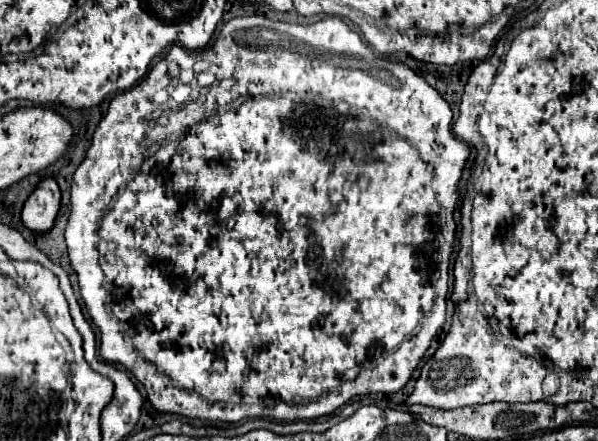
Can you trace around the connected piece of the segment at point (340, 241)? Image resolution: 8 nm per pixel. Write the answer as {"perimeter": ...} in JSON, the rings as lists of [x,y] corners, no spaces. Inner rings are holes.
{"perimeter":[[[239,17],[239,19],[231,19],[229,23],[225,23],[223,25],[223,31],[221,33],[233,33],[233,37],[231,39],[225,39],[225,37],[219,37],[217,39],[217,63],[215,63],[215,67],[217,67],[217,79],[221,79],[221,81],[215,81],[213,85],[209,85],[209,87],[199,87],[197,83],[193,85],[193,91],[187,91],[189,93],[189,97],[185,95],[185,97],[181,97],[181,91],[175,91],[175,87],[179,85],[179,73],[183,73],[185,69],[189,69],[189,63],[194,63],[195,61],[199,60],[203,56],[203,52],[201,55],[198,55],[197,52],[186,52],[186,49],[183,47],[173,47],[173,51],[171,53],[167,53],[167,57],[165,59],[161,59],[157,65],[153,65],[151,67],[151,71],[133,87],[133,89],[129,89],[129,91],[123,91],[123,93],[117,93],[117,97],[111,101],[111,105],[109,105],[109,111],[107,111],[107,115],[101,119],[101,123],[97,125],[97,131],[95,131],[95,135],[93,135],[93,141],[91,141],[91,147],[87,149],[87,157],[85,157],[85,161],[77,167],[77,171],[75,171],[75,175],[73,175],[73,185],[71,185],[71,215],[69,215],[69,223],[67,223],[67,229],[65,229],[65,241],[67,241],[67,249],[69,249],[69,261],[71,261],[71,265],[73,265],[73,269],[75,269],[75,273],[77,273],[77,277],[79,277],[79,289],[81,289],[81,297],[83,297],[83,301],[85,301],[85,307],[87,307],[87,313],[91,315],[91,319],[93,319],[93,323],[99,327],[99,331],[101,331],[101,345],[99,345],[99,351],[101,351],[101,357],[107,361],[107,363],[119,363],[119,365],[123,365],[125,369],[129,369],[135,377],[137,377],[137,381],[141,381],[143,385],[145,385],[145,389],[147,389],[147,393],[149,393],[149,401],[151,401],[151,405],[157,409],[157,411],[163,411],[163,413],[177,413],[177,415],[185,415],[185,417],[189,417],[189,419],[205,419],[205,421],[227,421],[227,423],[237,423],[239,419],[243,419],[243,417],[265,417],[265,413],[269,413],[269,417],[271,419],[275,419],[275,421],[285,421],[285,423],[289,423],[289,421],[301,421],[301,419],[313,419],[313,413],[309,413],[309,409],[301,409],[301,405],[275,405],[273,409],[265,409],[265,407],[259,407],[259,405],[249,405],[246,403],[253,403],[253,401],[259,401],[259,399],[267,399],[267,397],[271,397],[271,399],[279,399],[279,401],[285,401],[285,403],[301,403],[301,401],[309,401],[309,399],[317,399],[317,397],[321,397],[323,393],[327,393],[327,391],[331,391],[333,387],[337,387],[337,383],[341,383],[341,381],[347,381],[347,379],[353,379],[353,381],[349,381],[349,385],[341,385],[341,389],[335,389],[333,393],[329,393],[329,397],[321,397],[321,403],[335,403],[337,405],[337,409],[343,405],[343,403],[347,403],[351,397],[355,397],[355,395],[363,395],[363,393],[371,393],[371,391],[383,391],[383,393],[395,393],[395,391],[399,391],[407,381],[409,381],[409,377],[411,377],[411,371],[417,367],[417,363],[419,363],[419,359],[425,355],[425,351],[427,351],[427,347],[429,347],[429,343],[431,343],[431,339],[441,331],[441,327],[443,327],[443,323],[445,323],[445,295],[447,295],[447,279],[449,279],[449,275],[447,275],[447,271],[441,271],[439,273],[439,267],[437,267],[437,261],[435,261],[435,253],[439,251],[439,263],[441,263],[441,247],[443,247],[443,237],[445,237],[445,233],[449,233],[447,235],[447,257],[449,257],[449,245],[453,243],[453,239],[455,239],[455,221],[453,221],[453,209],[455,209],[455,205],[457,205],[457,183],[459,183],[459,179],[461,179],[461,171],[463,171],[463,167],[465,167],[465,161],[467,161],[467,157],[469,157],[469,147],[467,147],[467,143],[465,141],[461,141],[459,137],[455,137],[453,135],[453,131],[451,131],[451,117],[453,117],[453,113],[451,113],[451,109],[449,109],[449,103],[439,95],[439,91],[435,91],[421,75],[417,75],[411,67],[407,67],[405,63],[401,63],[401,61],[395,61],[395,59],[385,59],[390,58],[392,55],[384,55],[381,57],[381,53],[377,53],[377,51],[373,51],[377,57],[369,57],[369,59],[359,59],[359,57],[347,57],[347,59],[343,59],[343,57],[337,57],[337,61],[327,61],[325,57],[317,57],[317,55],[305,55],[305,53],[295,53],[295,51],[287,51],[287,49],[281,49],[281,47],[273,47],[273,49],[269,49],[269,41],[265,39],[265,37],[261,37],[261,35],[257,35],[255,31],[251,31],[251,27],[249,27],[249,17]],[[261,93],[285,93],[285,95],[281,95],[281,97],[263,97]],[[121,187],[125,187],[125,191],[117,197],[117,201],[113,203],[113,197],[117,195],[117,191],[121,189]],[[443,209],[445,209],[445,225],[443,225],[443,235],[441,235],[441,215],[443,215]],[[325,229],[329,229],[329,233],[333,235],[337,235],[337,237],[323,237],[323,231]],[[105,297],[107,297],[107,303],[109,303],[109,307],[111,307],[111,313],[125,325],[125,331],[127,331],[127,335],[133,339],[133,343],[129,341],[129,337],[125,337],[125,333],[123,333],[123,329],[119,327],[119,321],[115,319],[115,317],[111,317],[109,315],[109,309],[107,309],[107,303],[105,303]],[[389,353],[389,359],[385,359],[383,361],[383,365],[381,367],[377,367],[377,375],[379,375],[379,379],[377,379],[377,383],[373,383],[373,367],[381,361],[381,357],[385,357]]]}

